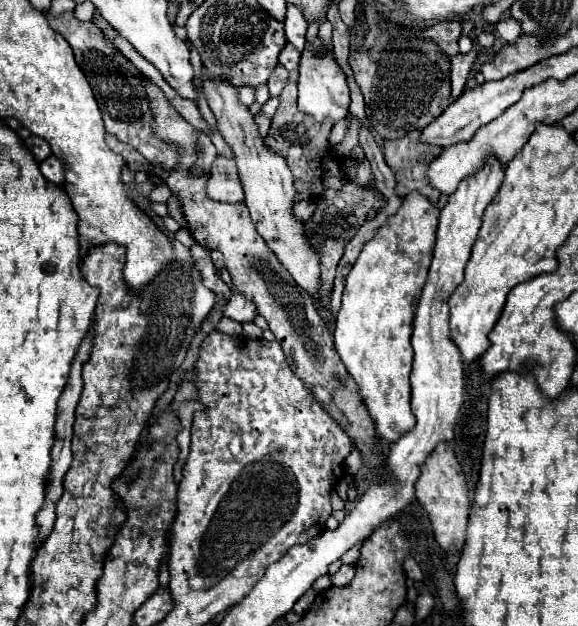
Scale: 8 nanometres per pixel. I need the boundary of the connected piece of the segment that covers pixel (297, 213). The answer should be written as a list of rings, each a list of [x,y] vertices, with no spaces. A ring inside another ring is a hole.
[[[314,200],[300,201],[294,203],[294,217],[300,219],[300,221],[308,221],[308,217],[312,217],[314,211],[316,210],[316,202]]]

